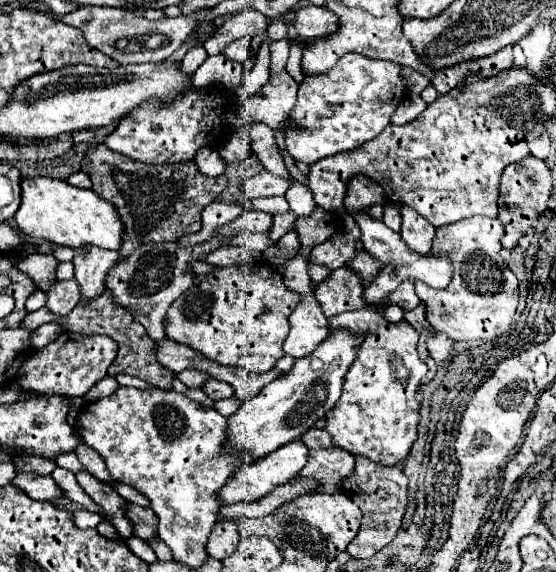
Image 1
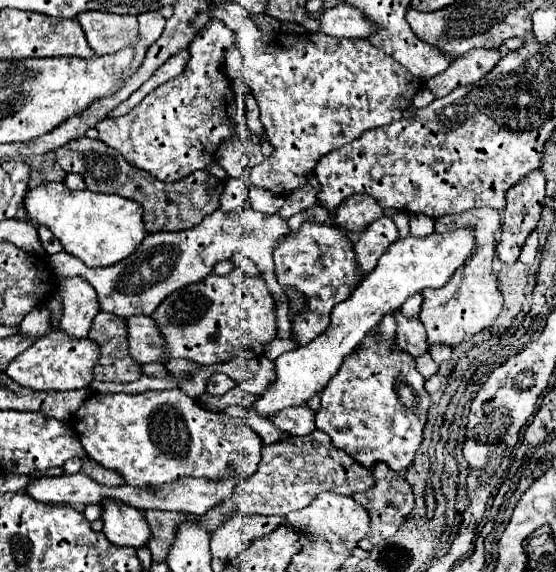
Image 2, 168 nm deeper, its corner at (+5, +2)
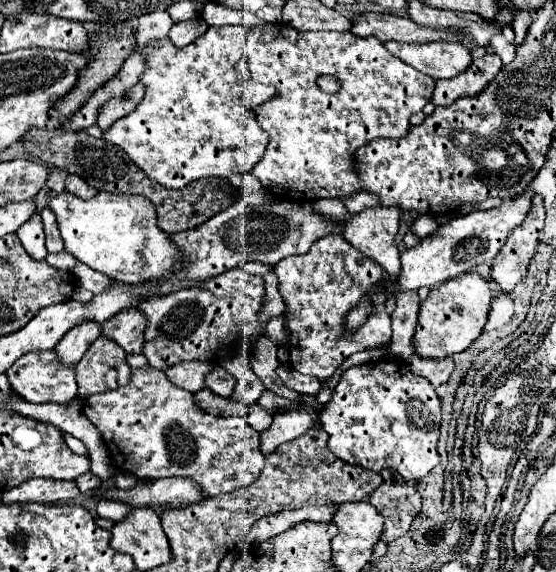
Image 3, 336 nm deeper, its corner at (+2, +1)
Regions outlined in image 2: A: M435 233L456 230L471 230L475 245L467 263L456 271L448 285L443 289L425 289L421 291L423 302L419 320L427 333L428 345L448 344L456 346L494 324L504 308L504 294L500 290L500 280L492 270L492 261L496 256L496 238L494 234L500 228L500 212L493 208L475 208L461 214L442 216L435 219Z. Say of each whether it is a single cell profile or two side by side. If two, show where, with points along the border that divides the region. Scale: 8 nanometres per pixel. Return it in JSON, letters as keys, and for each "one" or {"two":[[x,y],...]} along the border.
{"A":"one"}

